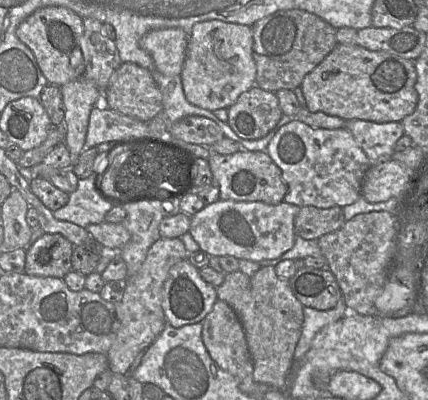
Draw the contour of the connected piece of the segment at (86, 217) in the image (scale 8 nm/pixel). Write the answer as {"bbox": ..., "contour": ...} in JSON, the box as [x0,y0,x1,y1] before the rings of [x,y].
{"bbox":[53,175,117,228],"contour":[[[95,175],[79,179],[77,189],[69,194],[68,203],[53,212],[61,221],[69,221],[83,228],[105,221],[106,213],[117,204],[104,198],[97,187]]]}

